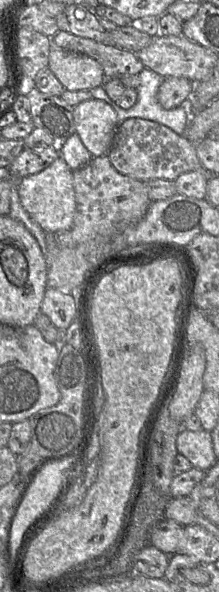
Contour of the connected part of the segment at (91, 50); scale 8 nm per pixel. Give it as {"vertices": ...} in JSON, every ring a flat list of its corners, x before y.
{"vertices":[[60,30,51,38,54,47,94,58,103,68,105,80,119,75,138,75,145,68,135,53,115,45,106,45]]}

